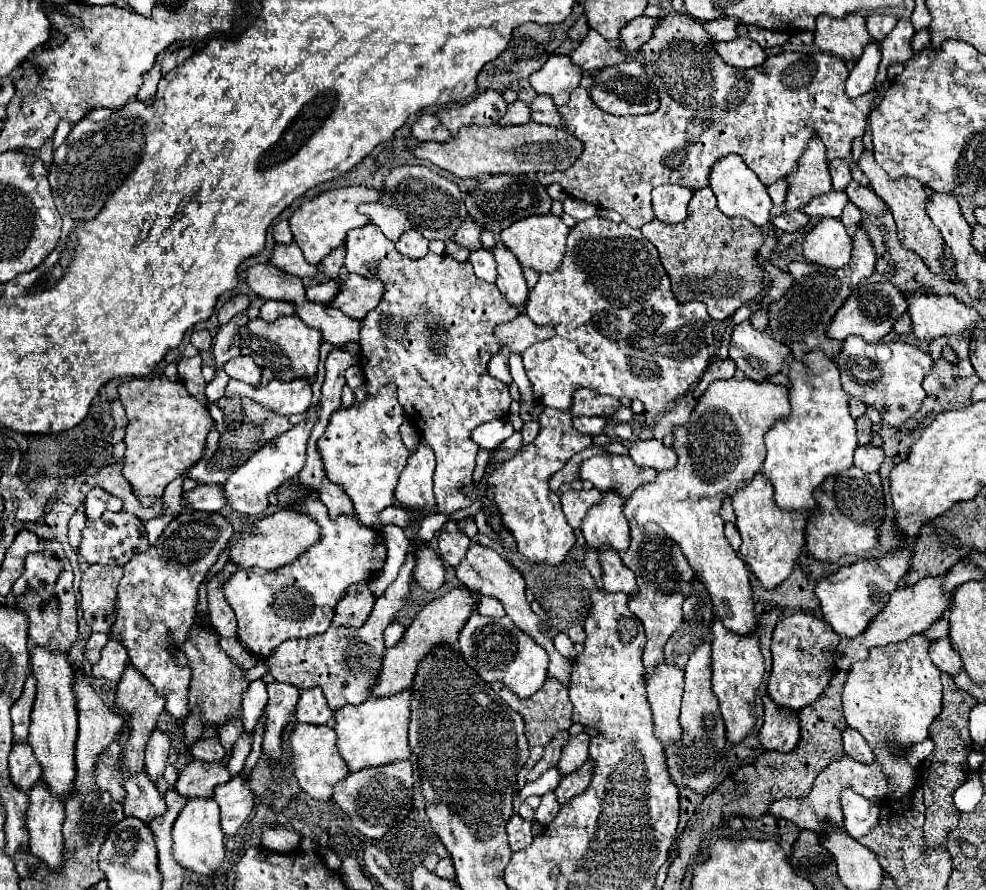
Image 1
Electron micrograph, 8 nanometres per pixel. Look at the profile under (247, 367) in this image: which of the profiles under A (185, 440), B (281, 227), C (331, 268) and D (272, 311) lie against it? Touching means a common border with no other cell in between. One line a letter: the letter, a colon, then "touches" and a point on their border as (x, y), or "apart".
A: apart
B: apart
C: apart
D: apart

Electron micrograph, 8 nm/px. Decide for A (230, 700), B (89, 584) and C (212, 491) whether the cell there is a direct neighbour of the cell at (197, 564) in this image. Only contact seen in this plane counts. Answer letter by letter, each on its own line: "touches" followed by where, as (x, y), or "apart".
A: touches (188, 665)
B: touches (115, 599)
C: touches (206, 510)

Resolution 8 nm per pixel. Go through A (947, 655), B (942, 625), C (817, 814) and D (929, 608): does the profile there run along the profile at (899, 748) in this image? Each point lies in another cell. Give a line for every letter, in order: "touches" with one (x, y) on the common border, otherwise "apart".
A: touches (931, 658)
B: touches (926, 637)
C: touches (884, 775)
D: touches (881, 645)

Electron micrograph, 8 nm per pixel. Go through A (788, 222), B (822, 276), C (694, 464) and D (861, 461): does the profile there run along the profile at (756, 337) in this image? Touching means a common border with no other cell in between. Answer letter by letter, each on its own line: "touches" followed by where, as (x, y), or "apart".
A: apart
B: touches (780, 342)
C: touches (753, 380)
D: apart

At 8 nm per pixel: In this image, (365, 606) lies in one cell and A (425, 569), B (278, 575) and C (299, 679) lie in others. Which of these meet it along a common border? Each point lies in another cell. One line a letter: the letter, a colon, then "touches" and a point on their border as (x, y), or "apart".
A: apart
B: touches (343, 595)
C: touches (363, 621)

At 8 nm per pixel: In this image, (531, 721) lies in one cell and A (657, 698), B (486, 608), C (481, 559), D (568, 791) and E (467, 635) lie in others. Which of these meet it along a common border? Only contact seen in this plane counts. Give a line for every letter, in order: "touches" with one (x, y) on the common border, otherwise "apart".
A: apart
B: apart
C: touches (558, 680)
D: apart
E: touches (518, 696)

